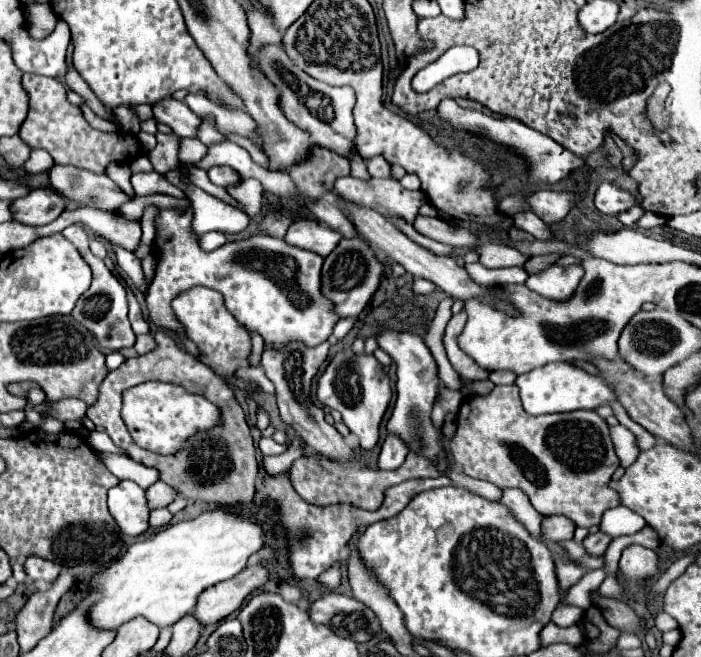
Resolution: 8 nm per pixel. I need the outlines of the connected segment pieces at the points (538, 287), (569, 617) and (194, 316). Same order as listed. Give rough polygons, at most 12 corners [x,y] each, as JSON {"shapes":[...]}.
{"shapes":[[[552,265],[532,273],[526,285],[556,301],[568,299],[582,265]],[[558,605],[552,621],[558,627],[574,625],[582,615],[580,607]],[[206,287],[172,301],[202,363],[238,387],[250,335]]]}

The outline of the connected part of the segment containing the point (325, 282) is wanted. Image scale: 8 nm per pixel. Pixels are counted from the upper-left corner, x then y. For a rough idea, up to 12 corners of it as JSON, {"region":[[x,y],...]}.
{"region":[[342,239],[320,291],[338,317],[358,317],[380,283],[366,241]]}

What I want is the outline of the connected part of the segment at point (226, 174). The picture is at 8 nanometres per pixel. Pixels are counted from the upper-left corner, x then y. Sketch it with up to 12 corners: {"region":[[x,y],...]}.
{"region":[[210,167],[208,177],[214,185],[242,181],[232,167]]}

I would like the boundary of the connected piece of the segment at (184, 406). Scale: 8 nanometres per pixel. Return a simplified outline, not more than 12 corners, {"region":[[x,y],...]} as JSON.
{"region":[[148,381],[124,393],[134,443],[176,453],[218,425],[220,411],[178,385]]}

